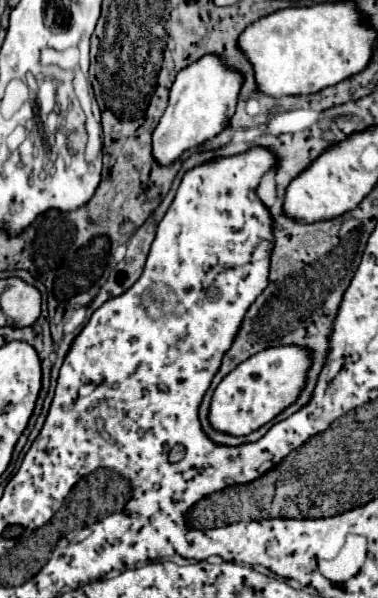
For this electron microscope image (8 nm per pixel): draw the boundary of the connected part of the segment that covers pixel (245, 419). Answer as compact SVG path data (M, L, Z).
M278 345L246 359L216 387L210 405L210 423L230 435L248 435L260 429L298 399L298 393L306 385L310 361L310 349L302 349L302 345Z

